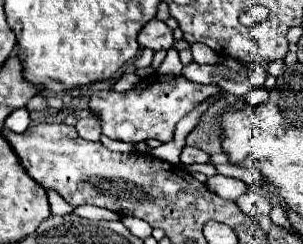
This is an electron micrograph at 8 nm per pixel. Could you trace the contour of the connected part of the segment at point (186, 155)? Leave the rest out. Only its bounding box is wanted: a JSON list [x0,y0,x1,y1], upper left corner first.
[181,146,209,164]

